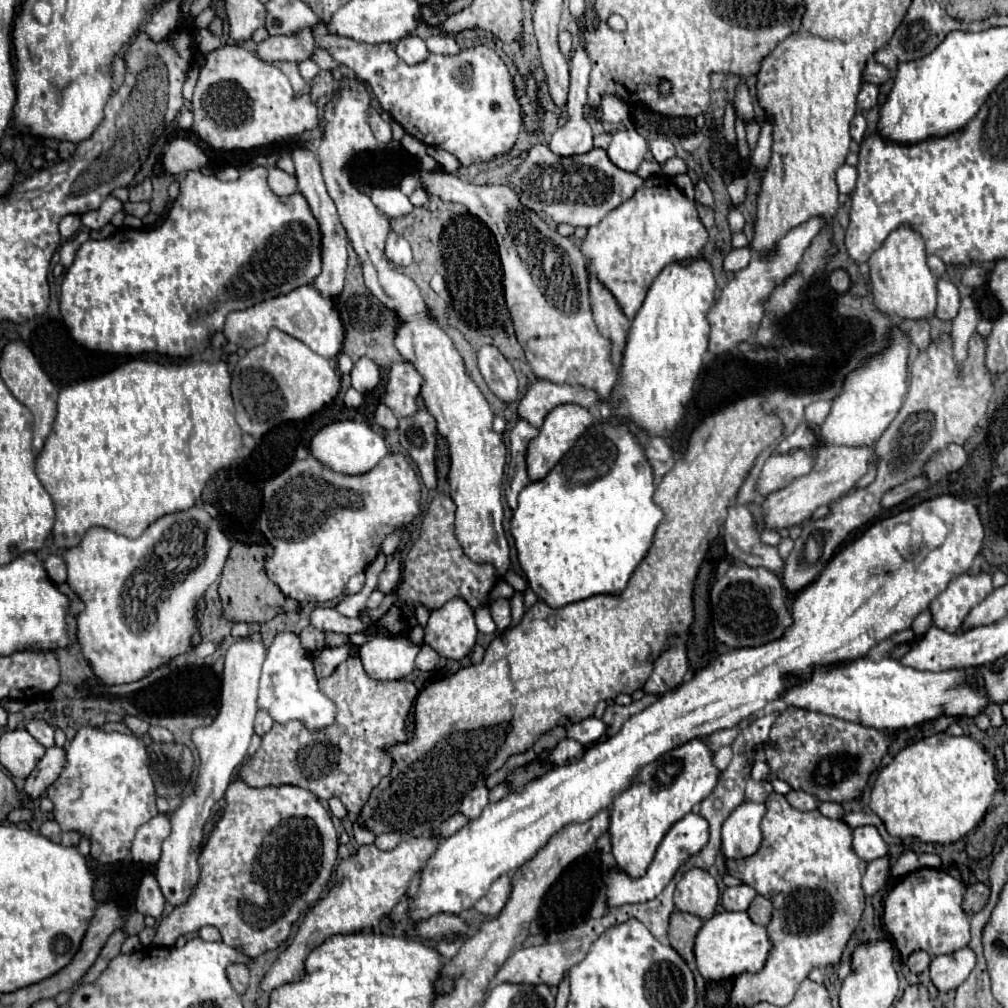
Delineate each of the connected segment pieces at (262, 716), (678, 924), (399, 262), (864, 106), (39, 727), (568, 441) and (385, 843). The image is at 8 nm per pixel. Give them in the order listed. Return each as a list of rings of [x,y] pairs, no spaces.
[[[257,710],[257,716],[255,716],[255,728],[263,728],[263,736],[271,730],[271,724],[273,724],[273,718],[269,718],[269,714],[265,714],[265,710]]]
[[[675,912],[671,916],[671,926],[669,926],[669,942],[681,958],[693,968],[695,966],[695,954],[693,954],[693,942],[697,936],[697,930],[701,930],[703,920],[693,916],[693,914],[683,914]]]
[[[391,232],[385,242],[385,256],[395,266],[407,266],[407,264],[411,264],[411,246],[401,234]]]
[[[863,84],[859,96],[857,96],[857,108],[863,110],[871,110],[879,100],[879,86],[875,84]]]
[[[33,720],[33,722],[29,722],[27,732],[29,732],[39,744],[43,744],[45,748],[53,748],[53,746],[55,746],[53,726],[49,726],[47,722],[43,722],[43,720]]]
[[[563,404],[557,406],[555,410],[551,410],[545,418],[545,424],[539,430],[539,436],[533,438],[533,442],[529,442],[527,446],[527,474],[531,482],[537,482],[537,478],[545,478],[545,474],[561,460],[561,456],[577,442],[577,438],[587,430],[587,426],[595,424],[597,420],[593,418],[591,412],[587,412],[585,408],[577,406],[577,404]]]
[[[389,832],[389,834],[379,834],[377,840],[375,840],[375,846],[377,846],[379,850],[391,850],[391,848],[395,848],[399,842],[401,842],[401,836]]]

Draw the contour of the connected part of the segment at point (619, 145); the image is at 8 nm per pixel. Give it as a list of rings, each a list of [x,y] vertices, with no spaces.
[[[619,130],[613,134],[613,142],[609,144],[607,154],[617,168],[637,172],[639,164],[645,160],[647,142],[635,130]]]

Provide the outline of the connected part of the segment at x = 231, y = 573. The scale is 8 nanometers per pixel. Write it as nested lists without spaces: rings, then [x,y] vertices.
[[[237,542],[231,548],[219,584],[219,596],[223,602],[225,618],[235,622],[247,622],[247,624],[265,624],[273,620],[277,614],[281,614],[281,612],[269,612],[269,608],[279,608],[283,612],[297,612],[301,608],[297,600],[287,598],[285,594],[281,594],[279,586],[273,586],[273,582],[269,582],[265,574],[265,562],[269,560],[269,556],[273,556],[271,546],[245,546]]]

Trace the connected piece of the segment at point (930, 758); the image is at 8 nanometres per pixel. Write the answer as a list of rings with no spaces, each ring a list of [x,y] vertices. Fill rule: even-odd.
[[[945,732],[929,736],[901,750],[889,766],[885,766],[871,790],[869,808],[883,820],[891,836],[915,836],[927,844],[951,844],[975,830],[991,808],[993,796],[1003,792],[997,758],[969,736],[947,736]]]

